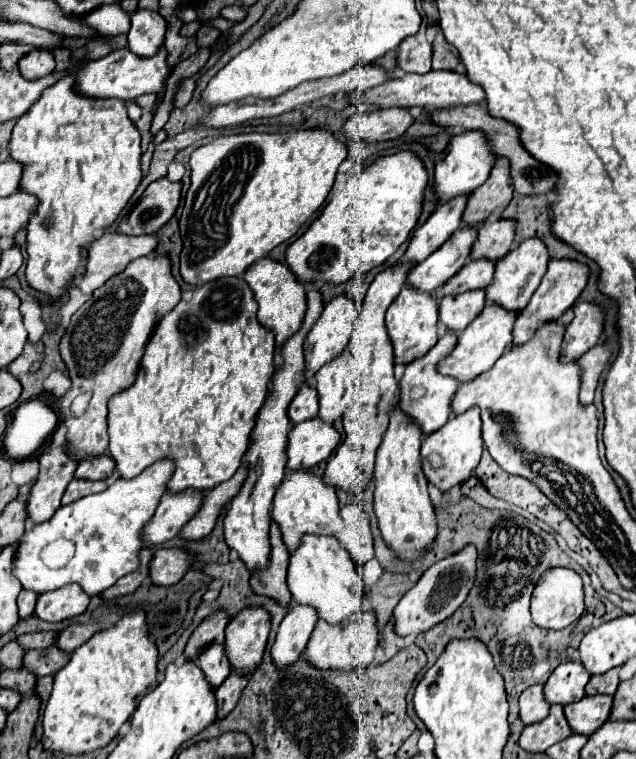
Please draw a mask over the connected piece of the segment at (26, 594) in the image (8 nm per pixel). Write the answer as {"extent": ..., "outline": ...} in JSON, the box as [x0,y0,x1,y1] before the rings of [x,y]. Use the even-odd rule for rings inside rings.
{"extent":[17,590,37,618],"outline":[[[23,590],[17,598],[17,606],[19,606],[19,616],[21,618],[27,618],[33,614],[35,610],[35,600],[37,600],[37,592],[31,592],[31,590]]]}

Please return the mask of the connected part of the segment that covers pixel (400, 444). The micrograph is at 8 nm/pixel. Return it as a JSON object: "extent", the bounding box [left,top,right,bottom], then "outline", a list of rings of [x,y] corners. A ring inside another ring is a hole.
{"extent":[375,402,437,560],"outline":[[[397,402],[389,412],[389,426],[383,434],[383,442],[377,448],[375,458],[375,514],[379,520],[379,530],[385,542],[403,560],[417,558],[437,534],[435,512],[427,492],[427,478],[421,470],[421,438],[423,432],[415,420],[405,416]]]}

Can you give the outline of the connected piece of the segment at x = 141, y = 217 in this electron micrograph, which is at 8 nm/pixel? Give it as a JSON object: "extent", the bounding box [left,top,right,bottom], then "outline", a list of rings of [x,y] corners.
{"extent":[119,178,181,234],"outline":[[[159,178],[145,188],[139,204],[119,222],[121,234],[155,234],[177,210],[181,200],[181,184]]]}

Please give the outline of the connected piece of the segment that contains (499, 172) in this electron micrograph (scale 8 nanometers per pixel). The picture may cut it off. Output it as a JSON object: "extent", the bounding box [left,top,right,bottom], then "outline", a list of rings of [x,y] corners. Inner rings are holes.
{"extent":[463,156,513,224],"outline":[[[499,156],[495,160],[495,166],[493,166],[489,178],[485,180],[485,184],[481,184],[481,188],[477,188],[471,194],[469,204],[465,208],[463,224],[483,222],[497,206],[507,206],[511,196],[513,196],[511,166],[505,156]]]}

